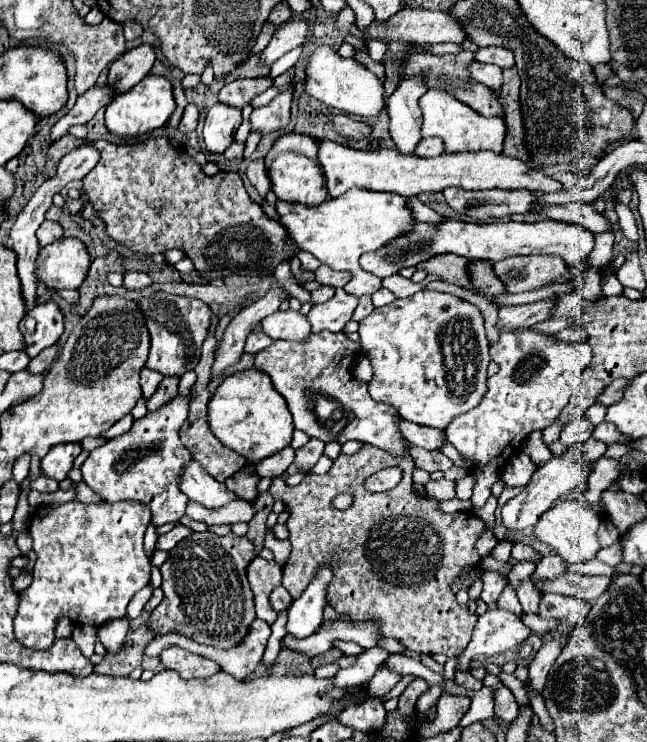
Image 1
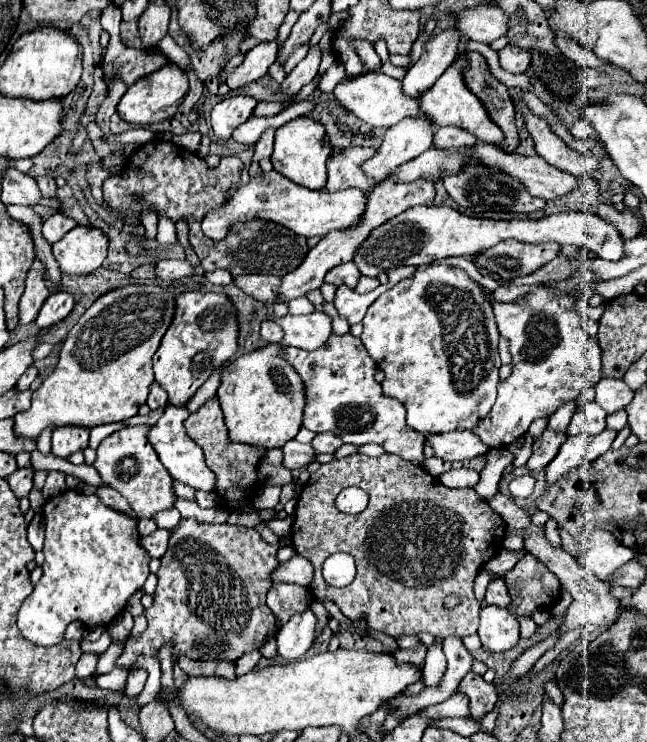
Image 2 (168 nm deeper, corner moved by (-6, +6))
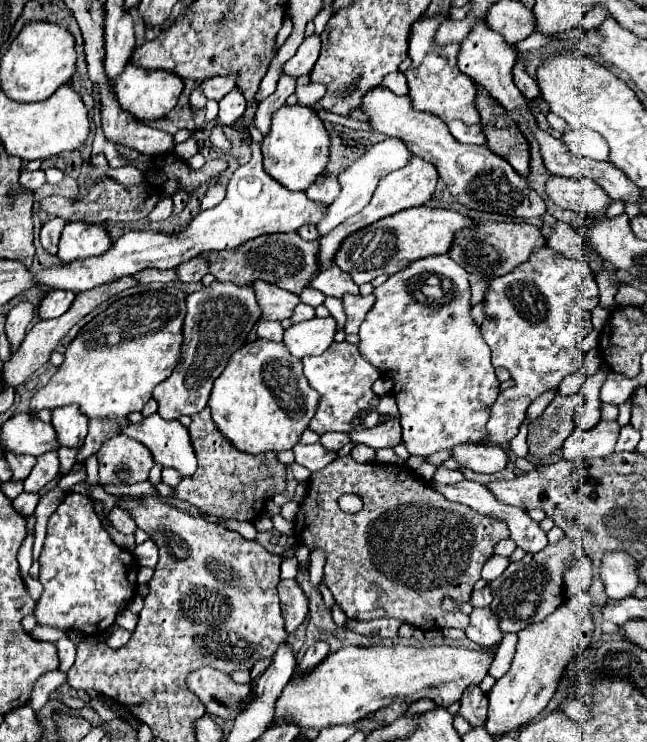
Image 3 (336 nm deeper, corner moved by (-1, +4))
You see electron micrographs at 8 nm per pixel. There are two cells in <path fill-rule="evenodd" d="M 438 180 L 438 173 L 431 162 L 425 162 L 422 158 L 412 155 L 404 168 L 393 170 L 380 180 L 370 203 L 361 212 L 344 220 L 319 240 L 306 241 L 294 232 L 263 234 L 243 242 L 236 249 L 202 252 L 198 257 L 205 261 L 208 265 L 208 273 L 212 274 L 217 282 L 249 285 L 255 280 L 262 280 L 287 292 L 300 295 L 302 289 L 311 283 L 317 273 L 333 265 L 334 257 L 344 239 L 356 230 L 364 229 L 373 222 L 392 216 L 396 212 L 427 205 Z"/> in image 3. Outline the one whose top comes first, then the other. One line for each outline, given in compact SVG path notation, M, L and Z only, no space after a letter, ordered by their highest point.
M413 155L404 168L393 170L390 174L384 176L384 178L380 180L370 203L367 204L361 212L352 215L351 218L344 220L344 222L335 226L328 234L319 238L319 247L316 254L317 273L322 272L322 270L327 270L328 267L333 265L334 257L338 249L340 249L342 242L344 242L344 239L348 238L350 234L355 233L356 230L364 229L366 226L372 225L373 222L382 220L382 218L387 216L392 216L392 214L396 214L396 212L427 205L427 202L431 200L438 180L439 176L435 166L433 166L431 162L425 162L422 158Z
M272 233L251 238L236 249L226 251L208 251L198 254L208 265L208 273L215 277L215 281L249 285L255 280L268 282L287 292L300 295L302 289L311 283L317 275L317 249L319 240L306 241L297 233Z

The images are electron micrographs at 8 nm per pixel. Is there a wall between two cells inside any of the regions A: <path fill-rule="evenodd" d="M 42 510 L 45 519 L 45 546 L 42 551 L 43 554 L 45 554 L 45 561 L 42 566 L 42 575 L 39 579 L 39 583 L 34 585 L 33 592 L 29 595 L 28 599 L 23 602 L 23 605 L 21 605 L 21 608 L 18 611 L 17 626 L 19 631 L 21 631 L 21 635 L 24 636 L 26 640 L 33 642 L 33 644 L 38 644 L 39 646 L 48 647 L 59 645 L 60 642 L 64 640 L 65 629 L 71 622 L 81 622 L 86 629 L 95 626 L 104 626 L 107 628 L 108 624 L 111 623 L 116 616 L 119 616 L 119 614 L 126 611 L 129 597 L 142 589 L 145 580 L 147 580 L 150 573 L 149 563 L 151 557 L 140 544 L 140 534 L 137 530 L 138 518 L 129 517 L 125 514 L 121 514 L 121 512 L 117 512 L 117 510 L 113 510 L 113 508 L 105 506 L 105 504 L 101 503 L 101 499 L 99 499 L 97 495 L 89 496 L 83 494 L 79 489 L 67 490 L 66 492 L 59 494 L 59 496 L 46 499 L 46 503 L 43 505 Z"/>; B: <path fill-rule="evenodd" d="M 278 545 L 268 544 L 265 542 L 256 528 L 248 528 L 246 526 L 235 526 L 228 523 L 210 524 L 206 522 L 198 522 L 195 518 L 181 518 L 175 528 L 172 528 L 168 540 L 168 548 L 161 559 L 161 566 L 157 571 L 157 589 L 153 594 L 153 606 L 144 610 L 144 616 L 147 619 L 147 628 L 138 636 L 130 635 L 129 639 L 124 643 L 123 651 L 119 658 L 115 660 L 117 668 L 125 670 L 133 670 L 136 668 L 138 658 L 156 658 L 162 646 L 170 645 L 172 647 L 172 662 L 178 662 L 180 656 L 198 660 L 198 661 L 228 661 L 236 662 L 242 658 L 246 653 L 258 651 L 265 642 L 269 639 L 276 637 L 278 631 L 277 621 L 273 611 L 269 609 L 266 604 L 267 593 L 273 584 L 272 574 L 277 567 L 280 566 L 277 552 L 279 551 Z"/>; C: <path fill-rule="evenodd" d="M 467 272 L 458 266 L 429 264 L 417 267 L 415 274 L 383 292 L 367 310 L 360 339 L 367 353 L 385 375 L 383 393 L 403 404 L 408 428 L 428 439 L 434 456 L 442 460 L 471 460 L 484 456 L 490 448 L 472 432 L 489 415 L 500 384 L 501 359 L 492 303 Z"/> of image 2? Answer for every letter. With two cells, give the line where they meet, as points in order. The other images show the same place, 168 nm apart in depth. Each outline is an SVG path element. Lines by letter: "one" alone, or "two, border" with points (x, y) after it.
A: one
B: one
C: two, border (471, 431), (469, 429), (461, 429), (433, 433), (428, 438)

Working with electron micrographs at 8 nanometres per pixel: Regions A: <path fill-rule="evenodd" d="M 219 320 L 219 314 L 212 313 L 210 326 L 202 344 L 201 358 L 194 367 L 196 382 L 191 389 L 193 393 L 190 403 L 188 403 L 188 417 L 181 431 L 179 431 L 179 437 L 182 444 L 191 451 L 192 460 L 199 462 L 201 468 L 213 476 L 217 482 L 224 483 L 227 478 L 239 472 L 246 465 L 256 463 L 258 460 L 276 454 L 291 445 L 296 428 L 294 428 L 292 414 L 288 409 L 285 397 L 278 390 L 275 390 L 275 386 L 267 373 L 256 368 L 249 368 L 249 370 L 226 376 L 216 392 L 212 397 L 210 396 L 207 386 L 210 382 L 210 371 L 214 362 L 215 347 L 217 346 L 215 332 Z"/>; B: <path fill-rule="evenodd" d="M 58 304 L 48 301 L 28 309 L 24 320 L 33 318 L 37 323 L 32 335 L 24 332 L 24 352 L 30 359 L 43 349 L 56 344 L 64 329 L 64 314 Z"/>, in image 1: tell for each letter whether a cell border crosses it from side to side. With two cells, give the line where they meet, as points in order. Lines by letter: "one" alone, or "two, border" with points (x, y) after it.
A: two, border (210, 396), (207, 403), (207, 423), (210, 430), (224, 445), (242, 455), (249, 463)
B: one

